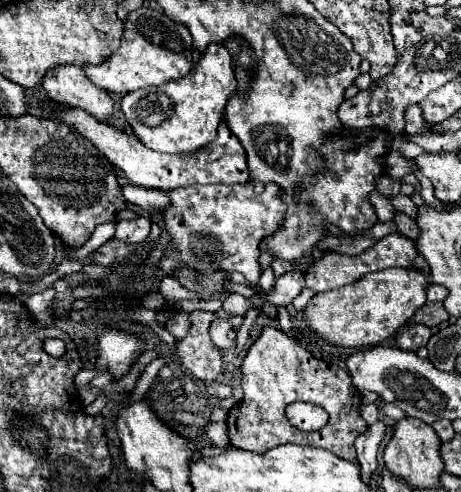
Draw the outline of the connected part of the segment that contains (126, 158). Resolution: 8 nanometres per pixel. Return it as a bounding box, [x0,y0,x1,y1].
[40,99,248,189]

